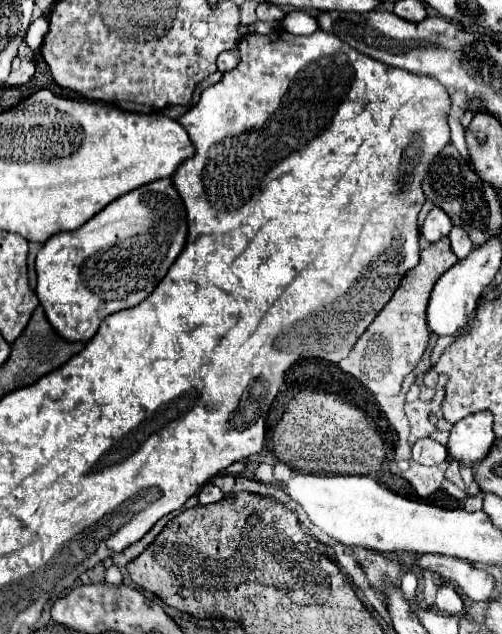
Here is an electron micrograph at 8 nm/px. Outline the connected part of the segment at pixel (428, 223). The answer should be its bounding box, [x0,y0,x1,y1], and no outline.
[421,206,453,242]

